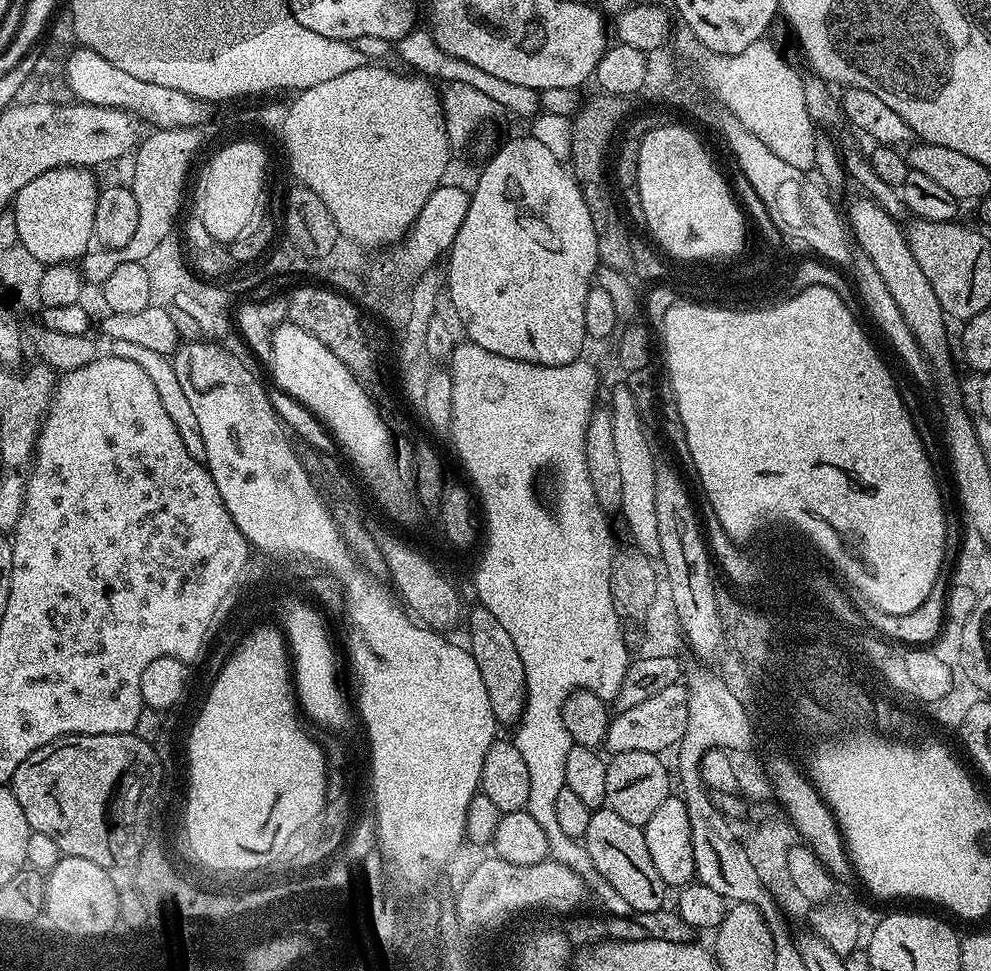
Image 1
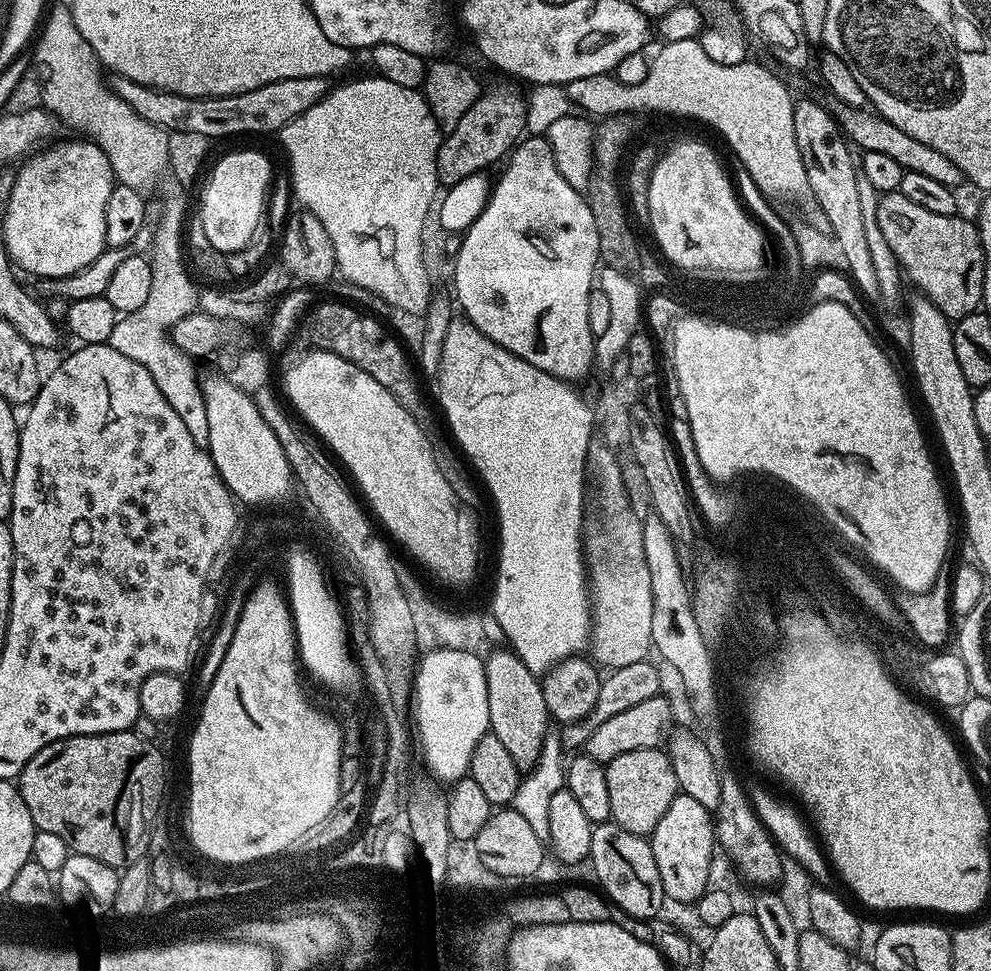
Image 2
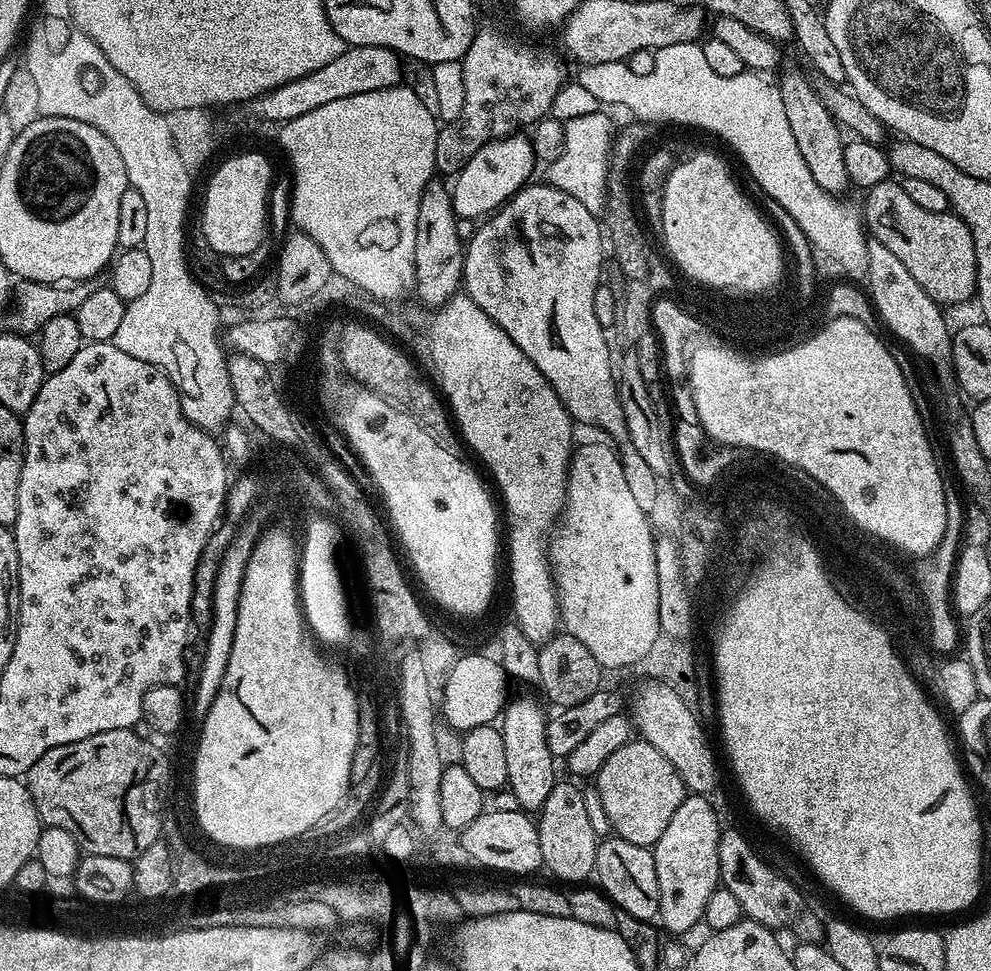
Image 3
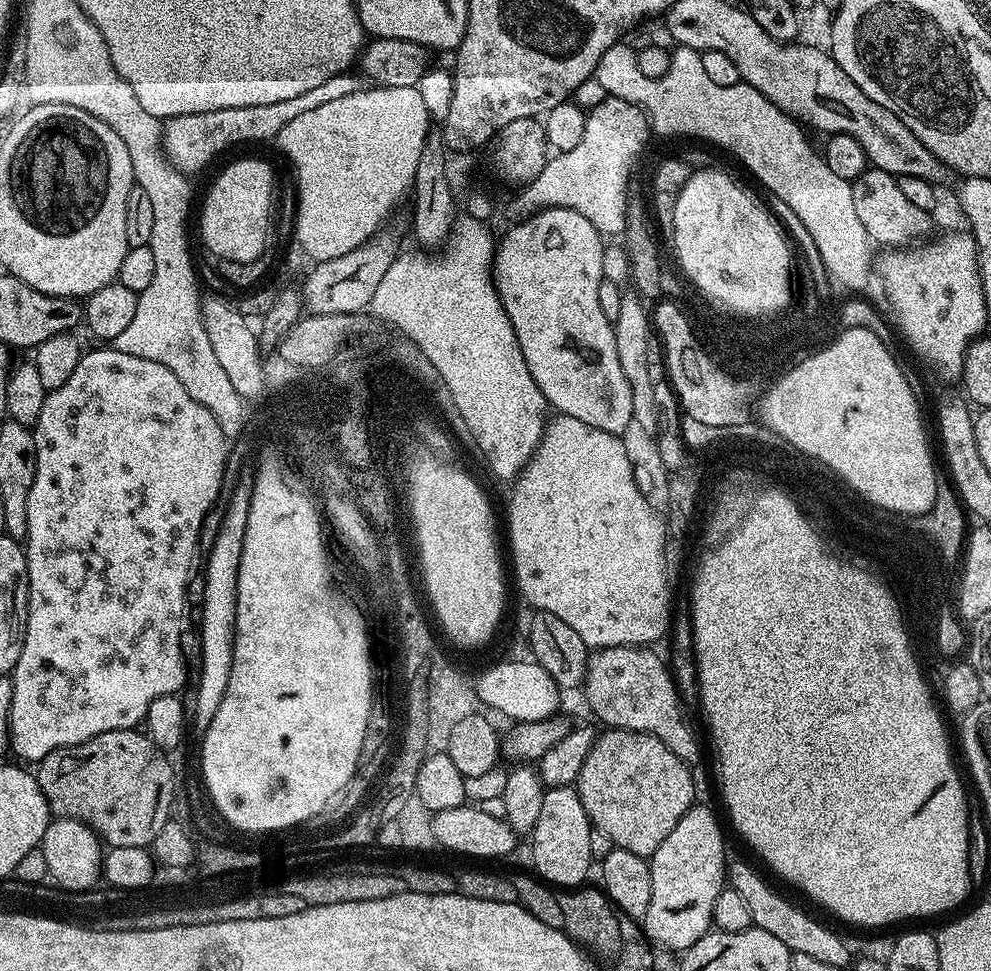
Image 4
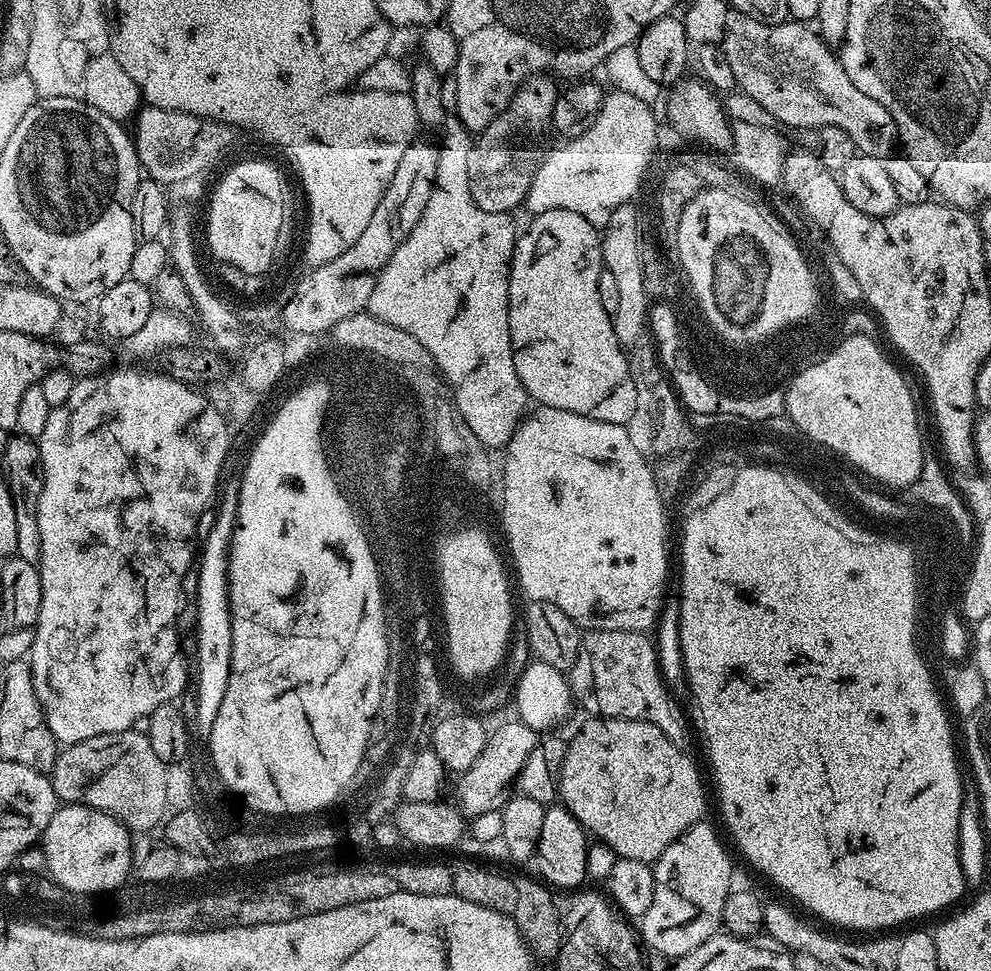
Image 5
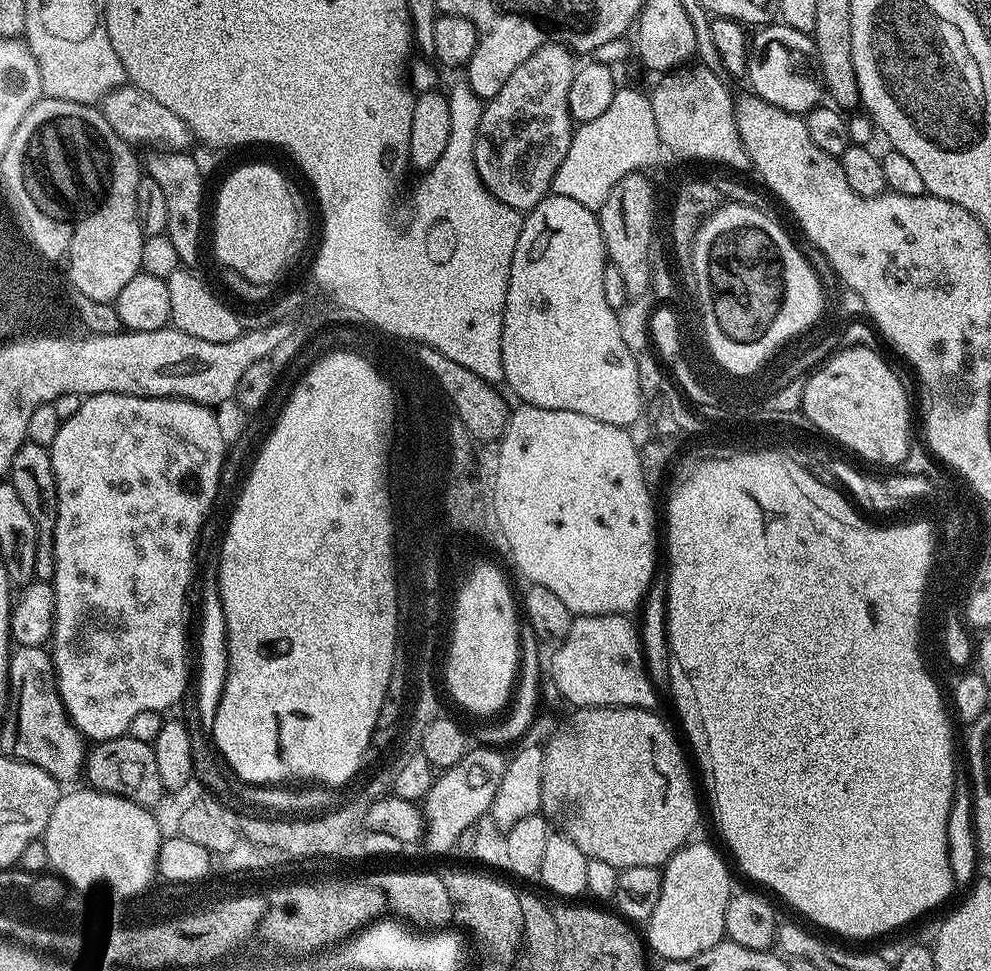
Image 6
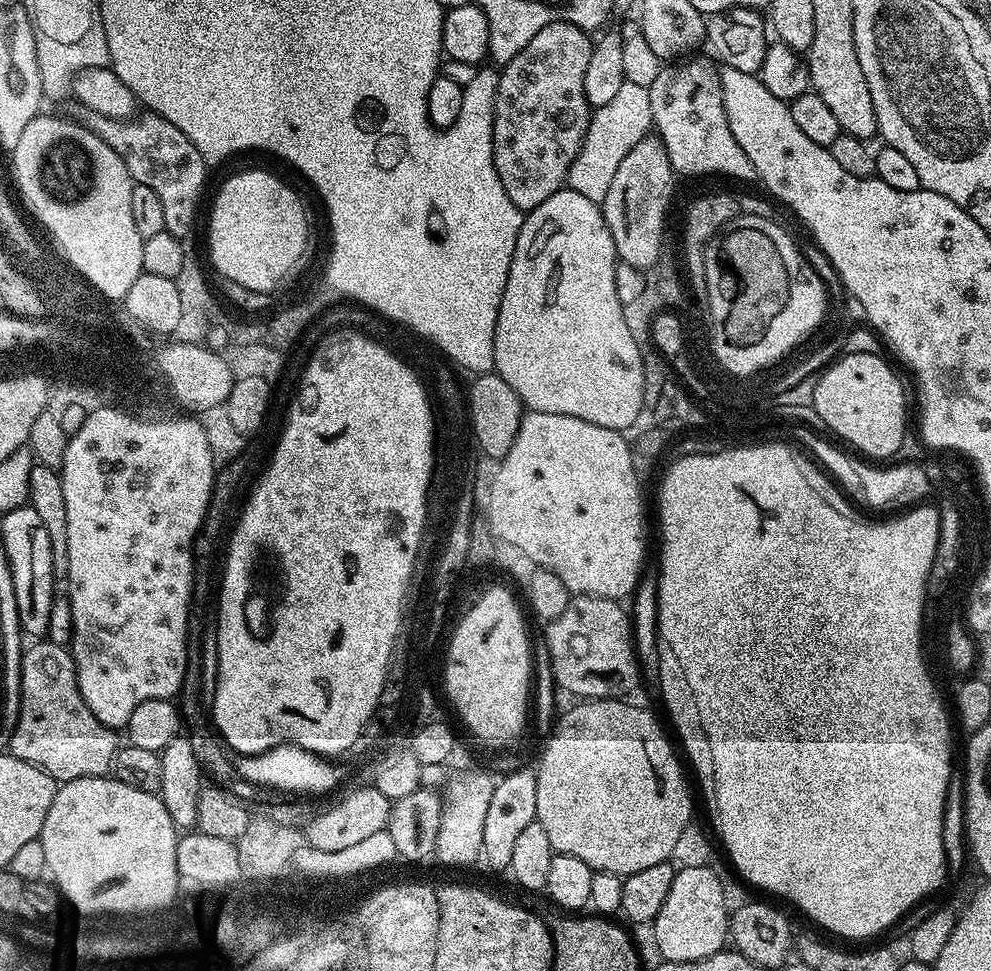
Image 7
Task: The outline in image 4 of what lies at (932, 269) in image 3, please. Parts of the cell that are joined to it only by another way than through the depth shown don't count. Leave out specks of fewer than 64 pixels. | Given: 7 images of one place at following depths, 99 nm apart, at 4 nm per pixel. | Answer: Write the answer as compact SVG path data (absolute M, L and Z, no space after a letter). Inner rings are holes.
M869 166L857 180L851 181L850 203L854 219L862 222L865 237L873 245L884 244L880 246L885 246L890 250L907 248L923 241L929 235L927 232L932 228L933 217L929 213L918 210L918 206L913 206L902 195L899 179L881 168Z

